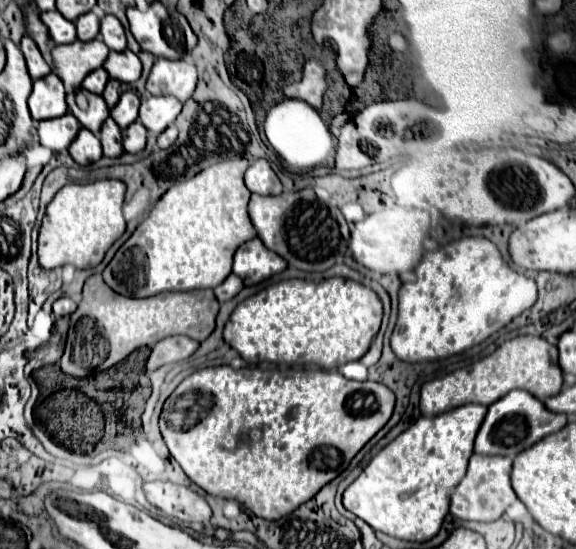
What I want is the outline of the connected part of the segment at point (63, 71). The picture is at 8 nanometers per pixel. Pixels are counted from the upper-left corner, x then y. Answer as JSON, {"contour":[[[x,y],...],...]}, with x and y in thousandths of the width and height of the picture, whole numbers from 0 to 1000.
{"contour":[[[177,71],[97,82],[94,122],[104,144],[111,148],[115,162],[122,166],[122,158],[139,158],[139,151],[153,133],[181,122],[188,97],[191,89],[184,86],[184,78],[177,78]]]}

